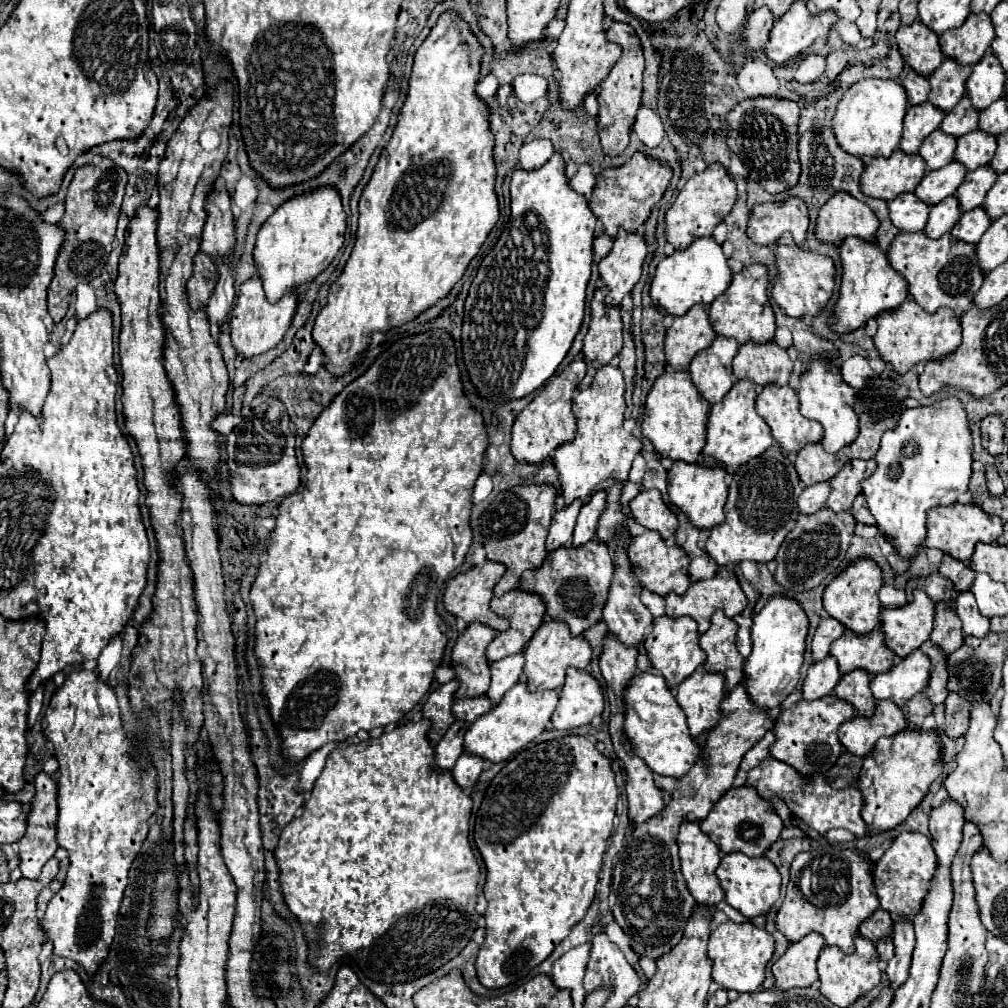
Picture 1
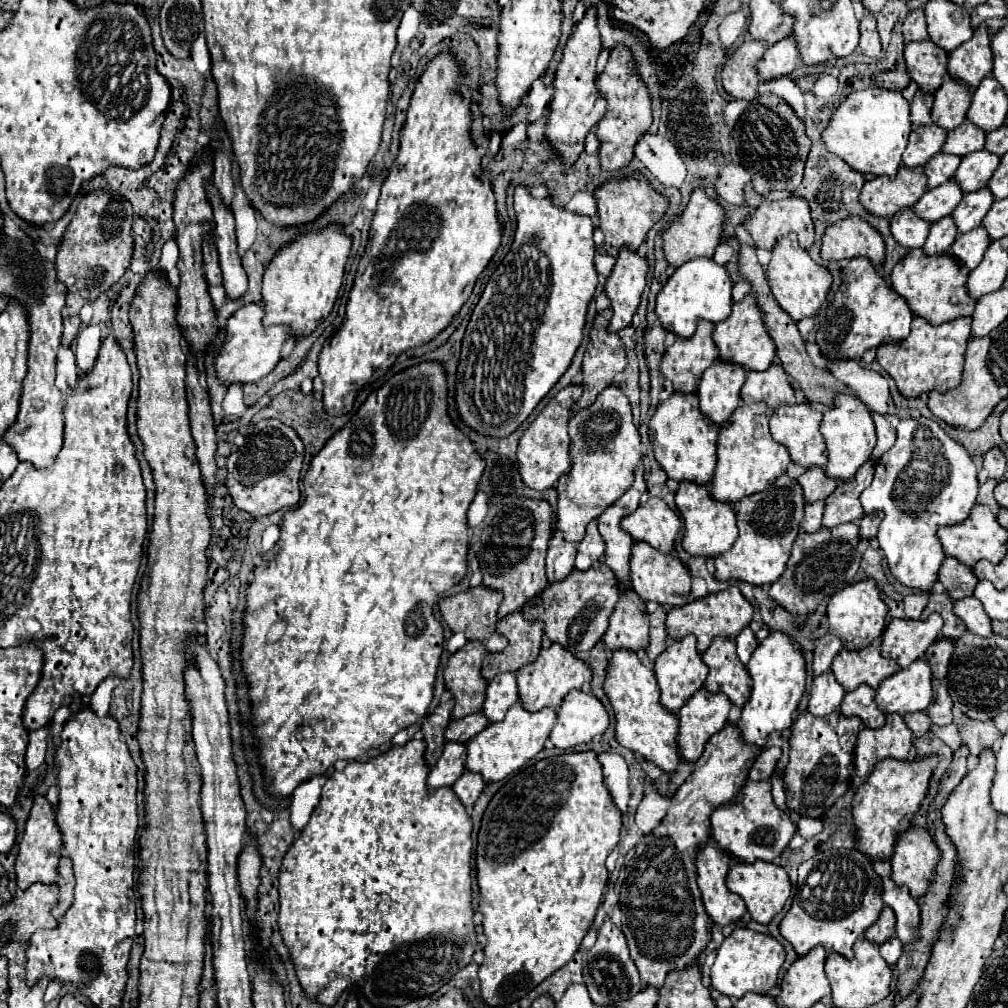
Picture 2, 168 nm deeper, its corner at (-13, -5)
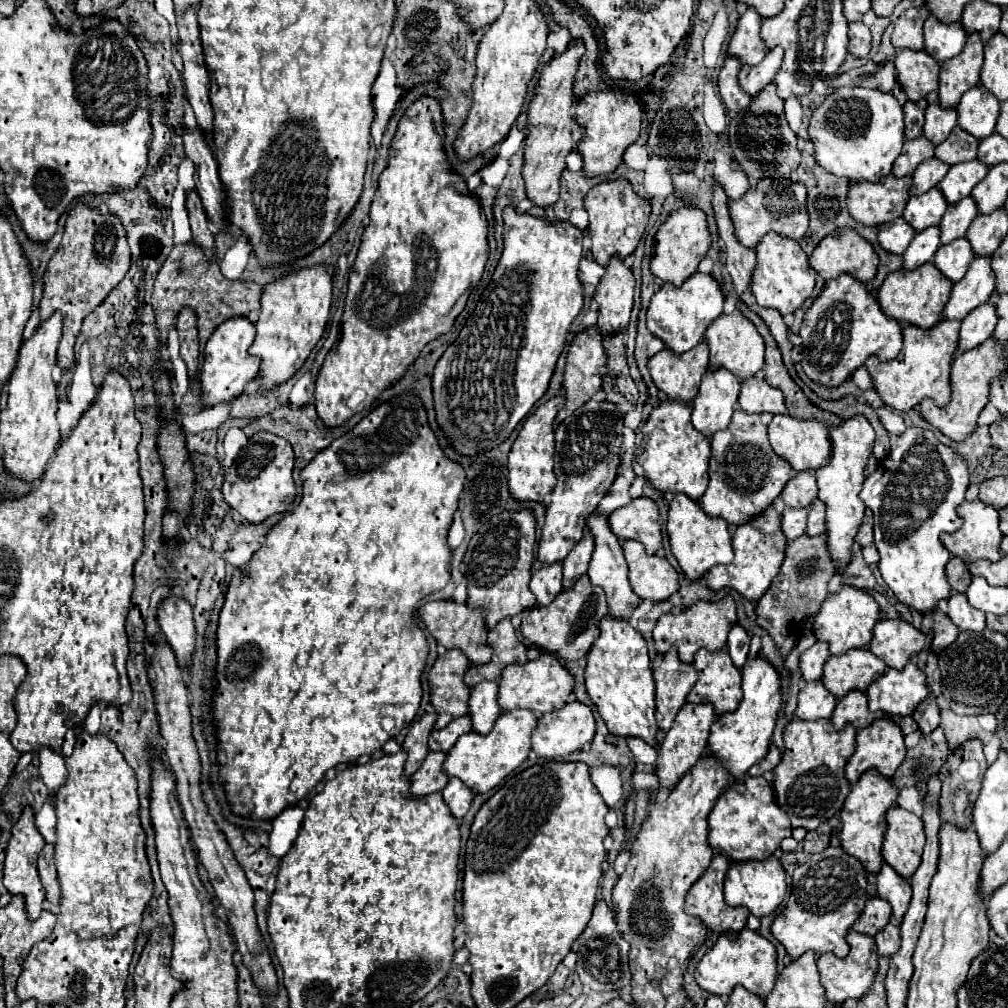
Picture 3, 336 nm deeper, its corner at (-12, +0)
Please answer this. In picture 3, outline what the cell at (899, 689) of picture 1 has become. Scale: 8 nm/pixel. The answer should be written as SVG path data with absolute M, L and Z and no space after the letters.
M907 663L901 671L887 669L867 689L869 709L887 715L911 715L927 697L929 689L925 689L925 677L921 677L921 669L913 663Z

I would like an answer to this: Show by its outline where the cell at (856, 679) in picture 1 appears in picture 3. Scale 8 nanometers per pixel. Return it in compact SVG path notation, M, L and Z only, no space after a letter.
M849 691L837 705L833 711L833 725L837 731L841 731L847 723L851 723L855 729L863 729L865 725L873 723L877 717L881 717L881 713L873 713L867 707L867 697L861 691Z

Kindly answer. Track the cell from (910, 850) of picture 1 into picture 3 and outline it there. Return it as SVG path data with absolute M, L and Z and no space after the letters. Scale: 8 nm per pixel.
M901 807L887 811L887 831L883 841L883 857L901 877L911 877L921 863L925 845L923 821Z

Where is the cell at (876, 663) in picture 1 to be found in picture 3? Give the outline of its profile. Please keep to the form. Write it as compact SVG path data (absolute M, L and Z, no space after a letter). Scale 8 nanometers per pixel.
M849 649L843 655L831 655L825 663L821 683L837 697L859 689L865 691L877 677L885 673L885 663L867 649Z

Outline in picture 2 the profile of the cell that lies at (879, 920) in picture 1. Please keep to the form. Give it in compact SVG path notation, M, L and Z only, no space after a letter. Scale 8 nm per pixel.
M884 906L878 922L874 926L870 926L870 930L866 930L866 938L870 942L882 944L886 940L890 940L896 934L896 918L894 918L894 910L890 910L890 906Z

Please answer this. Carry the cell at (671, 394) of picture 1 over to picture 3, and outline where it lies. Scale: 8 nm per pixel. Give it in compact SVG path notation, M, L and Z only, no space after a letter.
M663 401L655 407L641 429L641 435L647 445L643 445L635 457L635 461L643 467L647 481L661 493L685 493L689 499L699 501L707 489L707 469L711 443L705 435L697 433L691 425L691 407L679 401Z

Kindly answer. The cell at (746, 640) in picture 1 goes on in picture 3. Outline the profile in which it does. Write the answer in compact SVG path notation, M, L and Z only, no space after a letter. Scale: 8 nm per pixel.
M733 625L731 631L729 631L725 647L729 651L729 657L731 657L733 665L737 669L741 669L743 663L747 661L747 651L749 651L749 635L747 635L747 631L741 625Z

